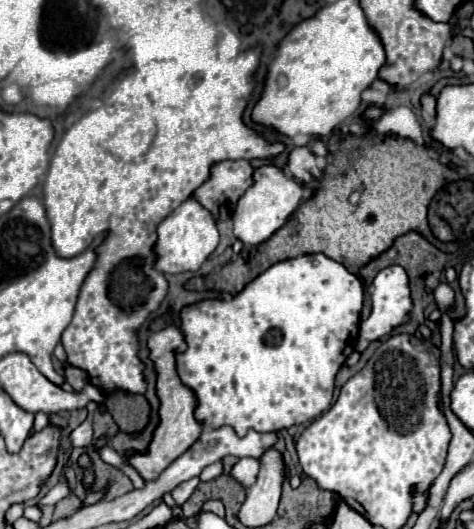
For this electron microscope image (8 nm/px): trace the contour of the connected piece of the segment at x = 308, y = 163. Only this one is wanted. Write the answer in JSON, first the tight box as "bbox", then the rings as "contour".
{"bbox":[288,145,322,185],"contour":[[[308,145],[304,147],[294,147],[288,155],[288,171],[292,173],[292,177],[296,181],[300,181],[302,185],[308,185],[314,179],[320,179],[322,171],[316,163],[316,155],[310,151]]]}

